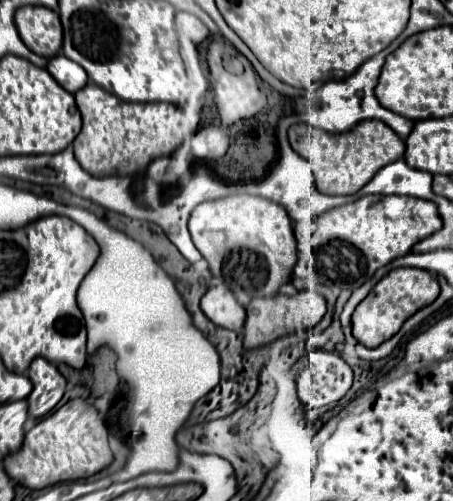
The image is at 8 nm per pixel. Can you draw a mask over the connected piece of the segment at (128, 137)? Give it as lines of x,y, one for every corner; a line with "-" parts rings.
88,82
80,92
74,94
78,110
82,114
82,130
74,140
74,156
78,158
80,166
94,174
94,176
130,176
136,174
138,170
146,170
148,164
160,156
172,154
184,140
182,132
182,110
174,104
166,102
150,102
150,104
138,104
138,102
124,102
118,100
114,94
102,90
94,82

